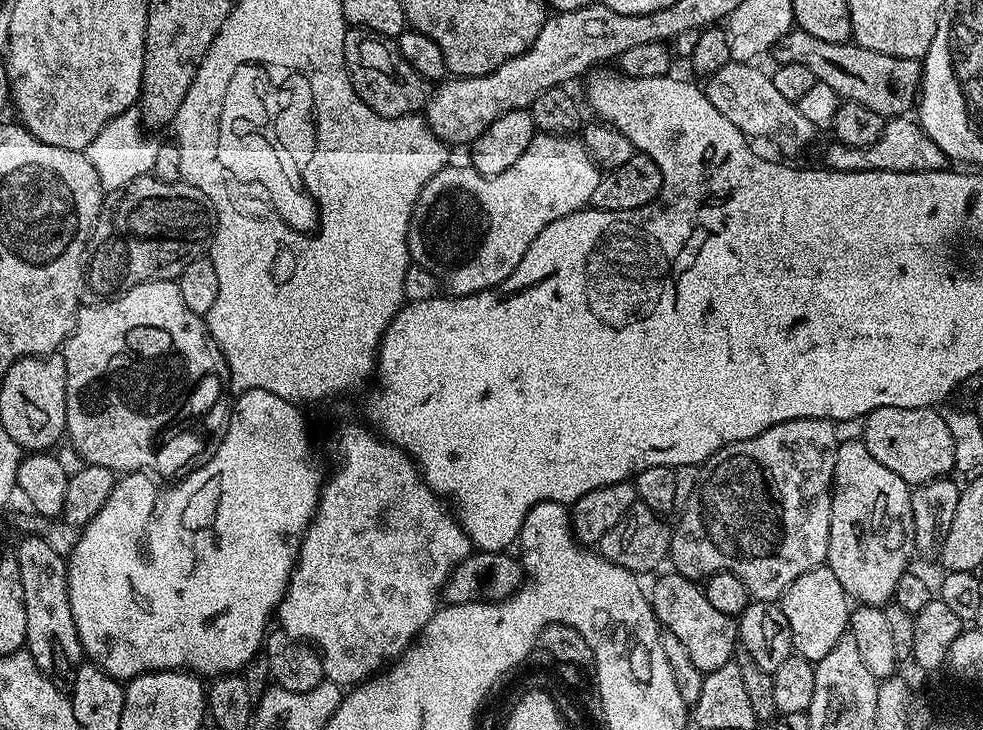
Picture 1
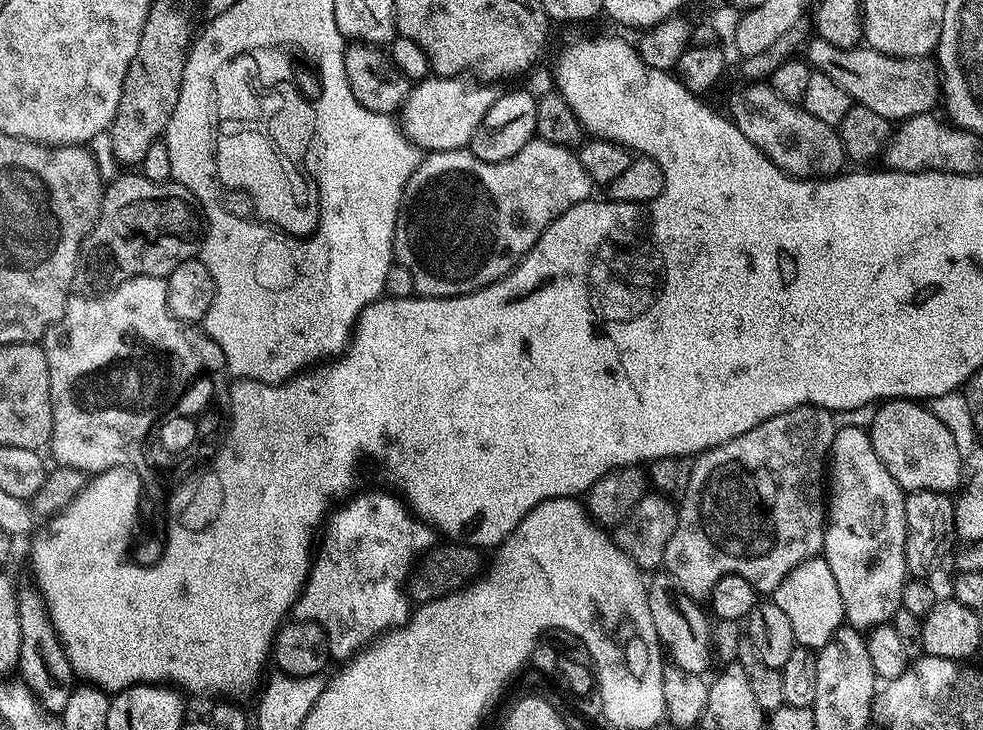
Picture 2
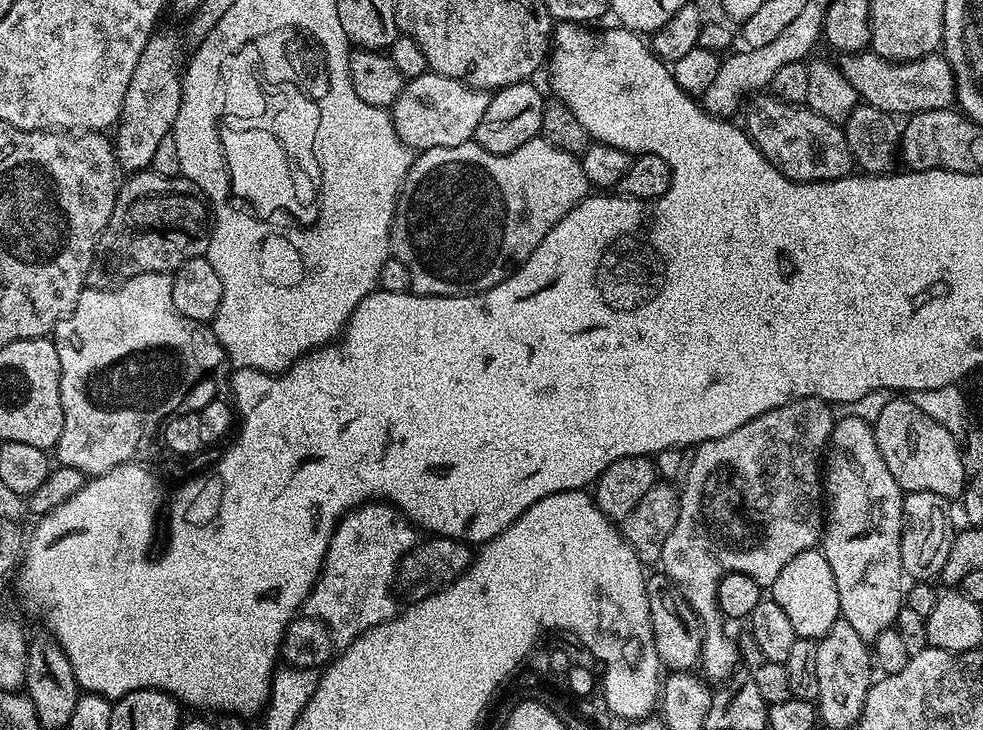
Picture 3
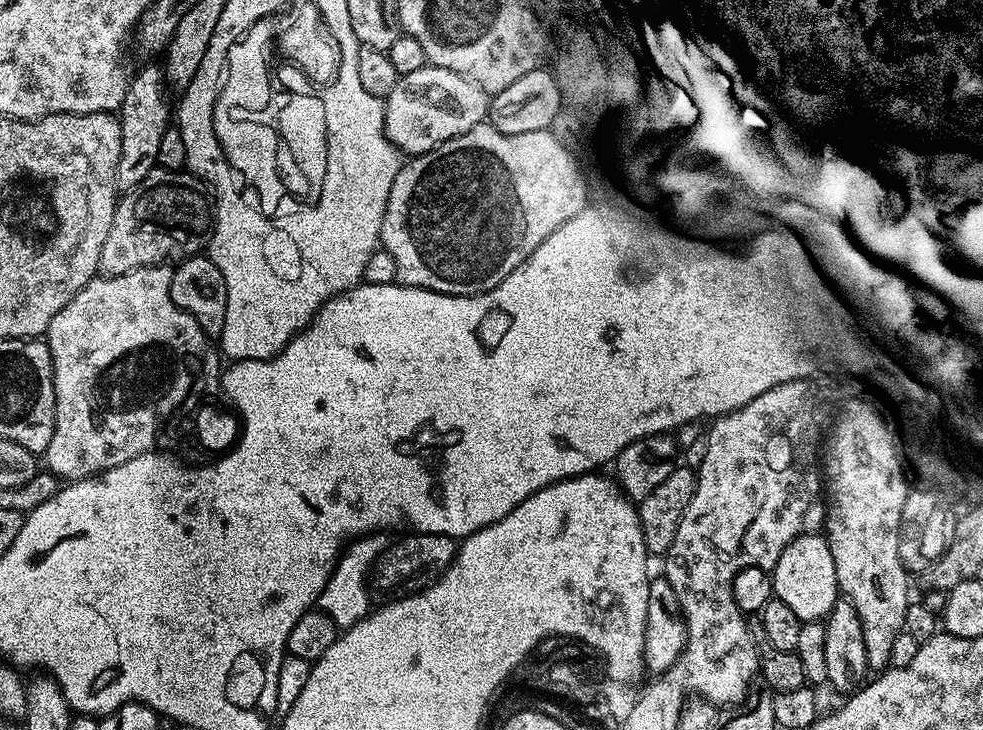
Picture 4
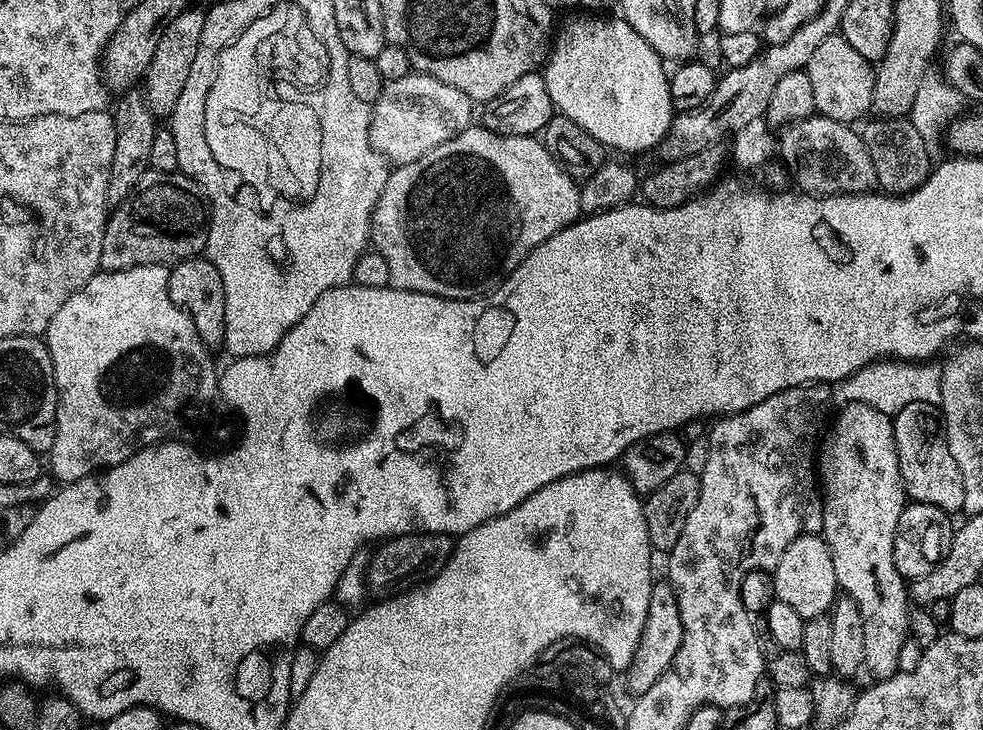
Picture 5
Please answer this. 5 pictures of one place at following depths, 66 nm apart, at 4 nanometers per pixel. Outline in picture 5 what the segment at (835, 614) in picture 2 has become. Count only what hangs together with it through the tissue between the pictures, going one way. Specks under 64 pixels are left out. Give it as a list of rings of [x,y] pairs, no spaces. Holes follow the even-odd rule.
[[[801,534],[796,536],[794,542],[790,542],[790,546],[786,546],[771,577],[776,586],[776,599],[794,606],[794,610],[798,610],[802,614],[805,622],[816,616],[825,615],[836,600],[838,585],[834,574],[834,562],[823,535]]]

